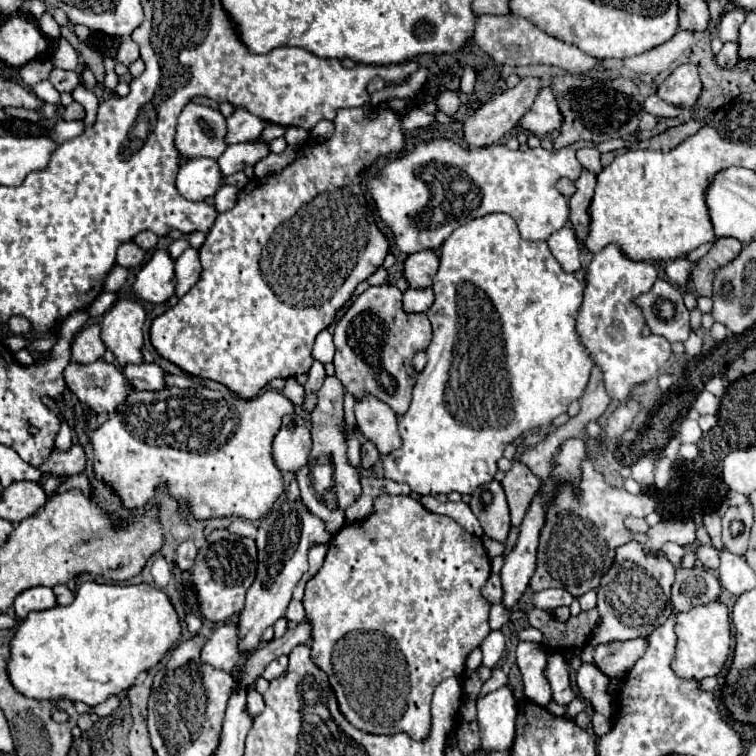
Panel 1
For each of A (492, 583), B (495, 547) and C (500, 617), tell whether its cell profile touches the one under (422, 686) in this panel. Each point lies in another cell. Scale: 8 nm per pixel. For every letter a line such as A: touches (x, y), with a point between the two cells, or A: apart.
A: touches (481, 590)
B: touches (485, 548)
C: touches (488, 617)

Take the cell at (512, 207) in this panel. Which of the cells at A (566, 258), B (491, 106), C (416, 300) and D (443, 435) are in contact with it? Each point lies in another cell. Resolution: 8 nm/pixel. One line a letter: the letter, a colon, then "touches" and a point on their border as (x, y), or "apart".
A: touches (557, 230)
B: touches (481, 146)
C: apart
D: touches (489, 214)

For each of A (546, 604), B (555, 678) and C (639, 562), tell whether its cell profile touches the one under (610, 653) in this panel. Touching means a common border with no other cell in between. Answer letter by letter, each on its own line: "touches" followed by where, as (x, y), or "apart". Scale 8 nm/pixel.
A: apart
B: apart
C: touches (619, 640)

